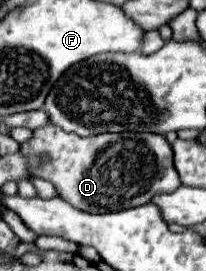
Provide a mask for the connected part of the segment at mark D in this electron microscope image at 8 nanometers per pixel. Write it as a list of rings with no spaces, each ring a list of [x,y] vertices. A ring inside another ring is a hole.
[[[47,123],[33,131],[33,137],[21,145],[21,153],[45,153],[49,161],[37,169],[37,177],[55,185],[59,197],[87,213],[109,213],[139,207],[151,201],[155,193],[175,191],[181,181],[173,167],[173,151],[163,135],[157,133],[103,133],[79,137]]]

